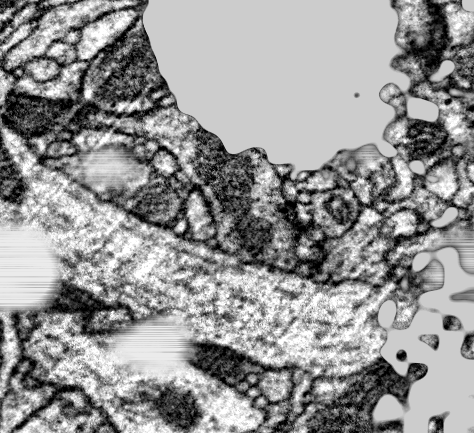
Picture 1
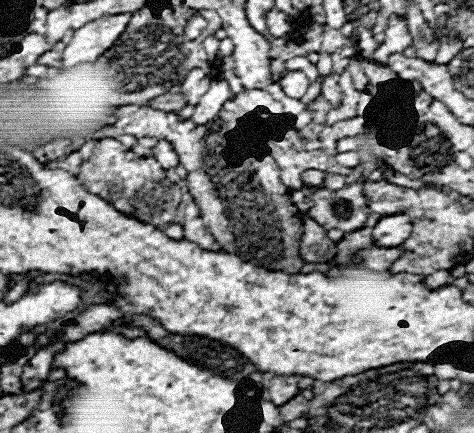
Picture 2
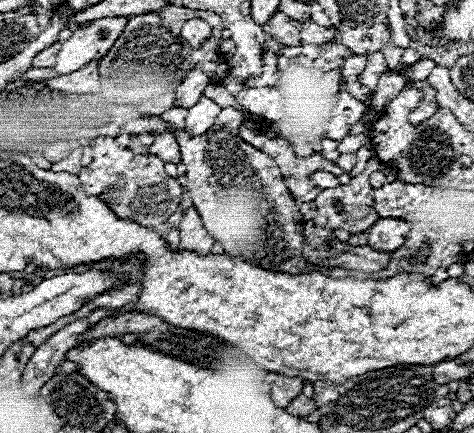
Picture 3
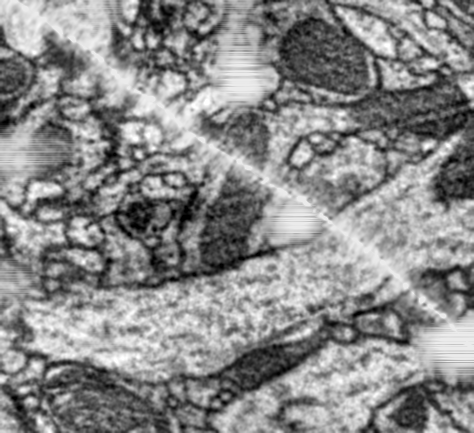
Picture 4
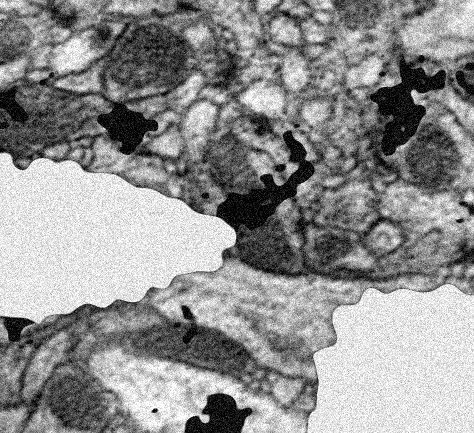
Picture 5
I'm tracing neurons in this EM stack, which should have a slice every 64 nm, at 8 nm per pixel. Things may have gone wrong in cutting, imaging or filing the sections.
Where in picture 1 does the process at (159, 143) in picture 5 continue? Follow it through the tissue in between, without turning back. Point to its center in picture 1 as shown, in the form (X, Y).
(162, 162)

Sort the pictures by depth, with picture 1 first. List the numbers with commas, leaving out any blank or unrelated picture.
1, 4, 2, 3, 5

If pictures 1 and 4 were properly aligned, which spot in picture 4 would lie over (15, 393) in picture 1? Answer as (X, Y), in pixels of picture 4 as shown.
(465, 398)

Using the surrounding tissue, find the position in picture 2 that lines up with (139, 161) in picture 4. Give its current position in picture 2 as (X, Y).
(341, 156)

